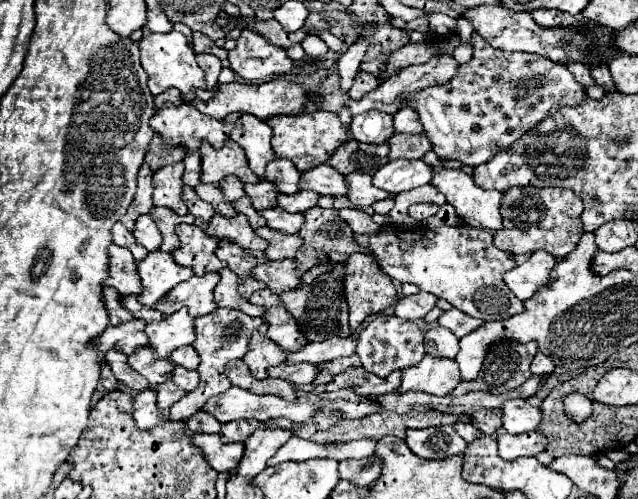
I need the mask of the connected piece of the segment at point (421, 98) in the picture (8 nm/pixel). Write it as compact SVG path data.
M473 34L473 60L461 64L449 84L425 88L413 94L407 104L417 110L437 156L475 168L509 148L525 132L561 108L579 106L585 100L585 86L567 72L565 64L537 54L495 50L481 36Z

